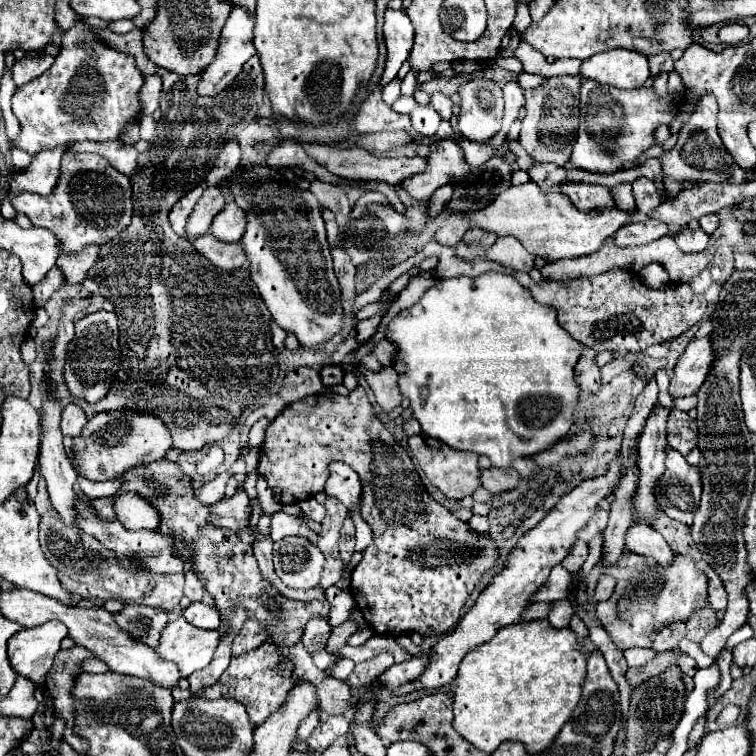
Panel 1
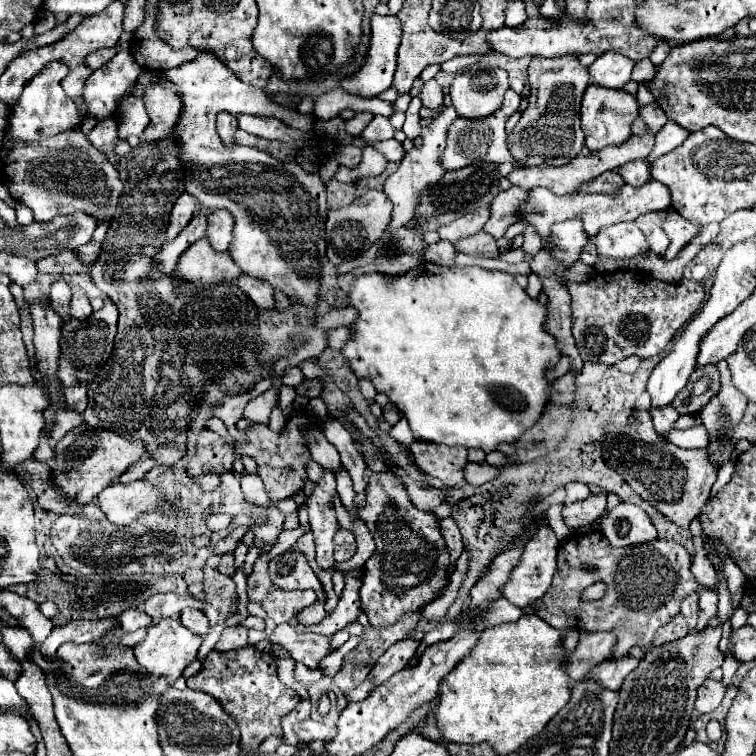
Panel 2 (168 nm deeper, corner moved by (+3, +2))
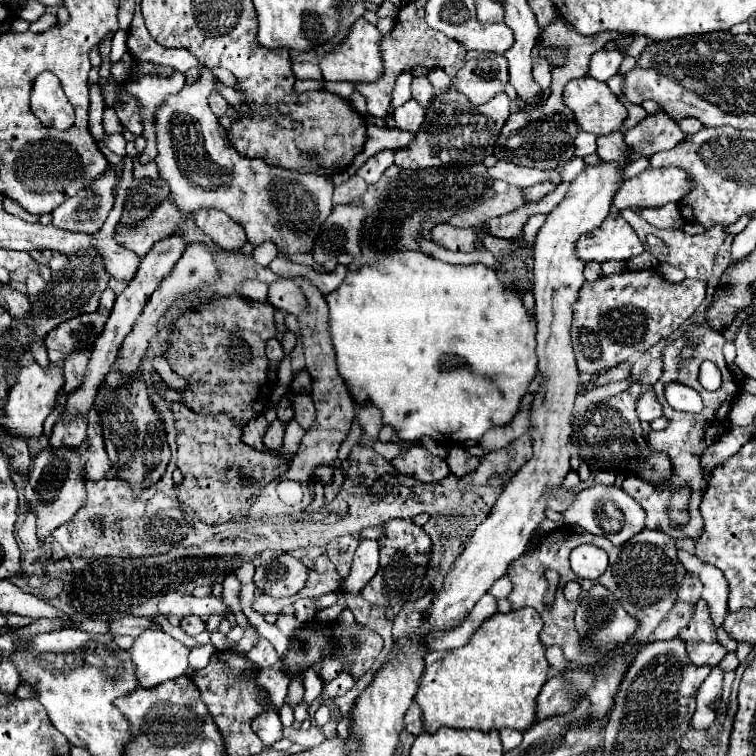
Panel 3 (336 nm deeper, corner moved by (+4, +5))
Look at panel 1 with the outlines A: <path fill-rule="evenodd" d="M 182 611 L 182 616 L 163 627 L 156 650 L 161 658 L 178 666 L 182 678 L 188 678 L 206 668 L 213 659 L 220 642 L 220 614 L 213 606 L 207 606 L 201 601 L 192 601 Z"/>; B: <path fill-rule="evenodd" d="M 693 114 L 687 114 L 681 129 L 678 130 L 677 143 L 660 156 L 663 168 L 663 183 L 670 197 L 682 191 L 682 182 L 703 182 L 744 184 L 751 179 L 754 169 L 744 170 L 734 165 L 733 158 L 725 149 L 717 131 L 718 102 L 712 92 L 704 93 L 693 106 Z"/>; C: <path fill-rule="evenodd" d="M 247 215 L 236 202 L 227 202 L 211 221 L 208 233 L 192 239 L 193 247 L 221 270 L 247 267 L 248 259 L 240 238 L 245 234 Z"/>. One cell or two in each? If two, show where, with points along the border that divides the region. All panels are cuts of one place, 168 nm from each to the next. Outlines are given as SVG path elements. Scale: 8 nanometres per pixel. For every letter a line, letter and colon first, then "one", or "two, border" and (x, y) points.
A: two, border (182, 617), (198, 627), (205, 629), (217, 628), (219, 630)
B: one
C: two, border (208, 233), (210, 232), (218, 239), (224, 241), (239, 242)

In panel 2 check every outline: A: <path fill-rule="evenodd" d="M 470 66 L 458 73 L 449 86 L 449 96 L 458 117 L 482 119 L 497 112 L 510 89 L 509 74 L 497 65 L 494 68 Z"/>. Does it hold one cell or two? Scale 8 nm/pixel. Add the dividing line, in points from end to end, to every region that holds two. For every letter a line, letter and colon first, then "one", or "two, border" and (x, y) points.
A: one

